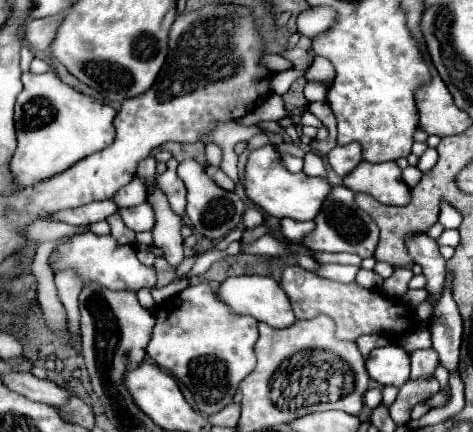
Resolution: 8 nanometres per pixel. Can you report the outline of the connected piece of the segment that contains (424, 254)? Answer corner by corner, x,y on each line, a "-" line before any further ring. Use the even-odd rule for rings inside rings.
412,233
406,237
406,249
414,263
422,265
426,277
426,291
430,295
440,297
444,289
444,275
446,275
446,261
438,251
438,243
428,237
426,233

